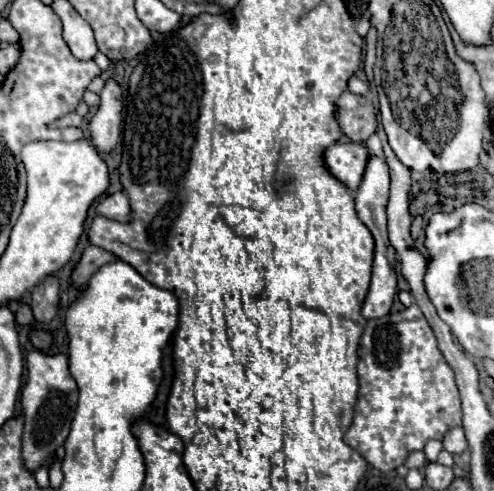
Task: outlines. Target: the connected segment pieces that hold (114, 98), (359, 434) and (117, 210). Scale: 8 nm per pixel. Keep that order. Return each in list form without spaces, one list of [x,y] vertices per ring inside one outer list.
[[[108,79],[102,93],[96,115],[90,121],[90,137],[96,149],[108,153],[120,139],[122,123],[122,89],[116,79]]]
[[[416,303],[400,313],[388,313],[380,319],[368,321],[358,345],[358,381],[360,389],[354,421],[344,435],[344,441],[356,449],[366,459],[366,463],[380,469],[382,473],[402,465],[408,453],[422,449],[428,439],[442,439],[448,429],[462,425],[460,393],[456,389],[452,369],[448,369],[448,363],[438,349],[436,337]]]
[[[126,193],[108,195],[104,201],[98,203],[98,213],[114,221],[128,221],[132,217],[132,211]]]

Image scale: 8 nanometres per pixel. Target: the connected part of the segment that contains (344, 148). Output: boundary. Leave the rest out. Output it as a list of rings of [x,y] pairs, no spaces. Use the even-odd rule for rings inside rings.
[[[334,143],[326,149],[324,159],[334,177],[338,177],[352,193],[358,189],[370,151],[358,143]]]

